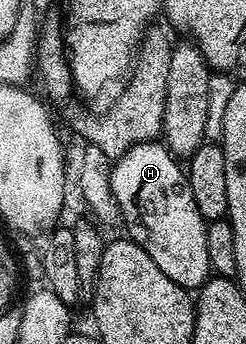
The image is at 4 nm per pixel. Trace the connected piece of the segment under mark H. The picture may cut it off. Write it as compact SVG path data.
M162 142L134 144L111 164L112 192L129 239L157 262L165 278L173 278L182 288L198 290L212 275L205 243L207 224L198 212L186 171L179 169L179 164Z

